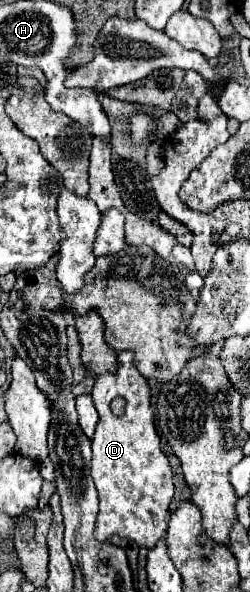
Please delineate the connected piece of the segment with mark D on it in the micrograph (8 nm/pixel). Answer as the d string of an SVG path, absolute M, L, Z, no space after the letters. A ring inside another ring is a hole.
M133 352L117 354L117 372L97 376L91 396L99 412L91 464L91 476L99 492L95 538L105 542L113 534L119 534L149 550L167 532L169 504L173 498L173 472L155 430L149 384L133 366ZM117 396L127 402L123 416L115 416L109 408L111 400Z

